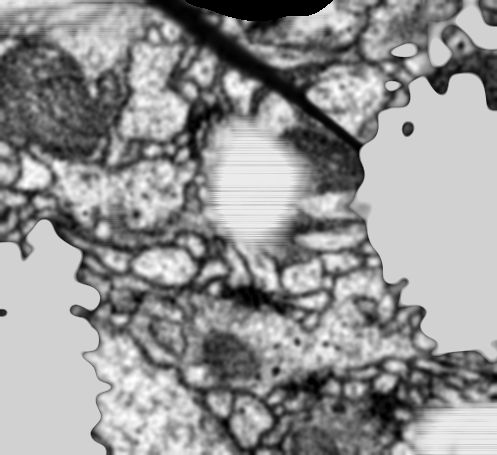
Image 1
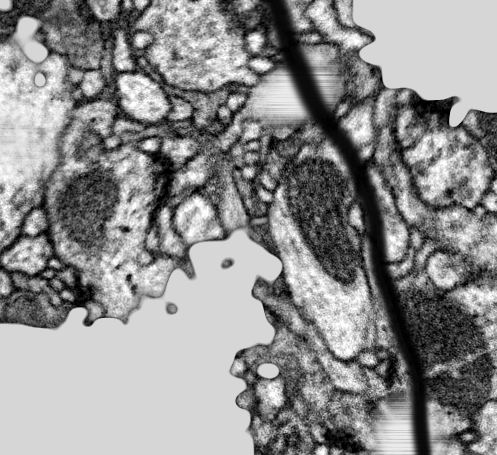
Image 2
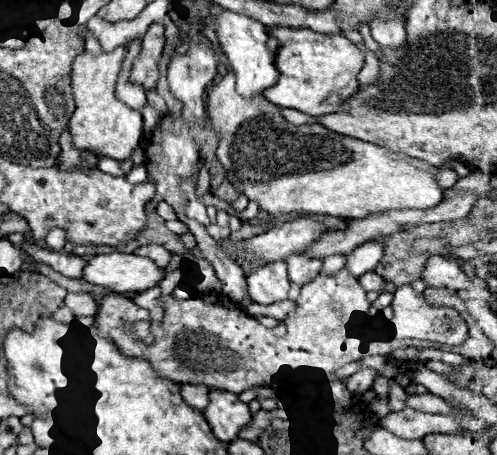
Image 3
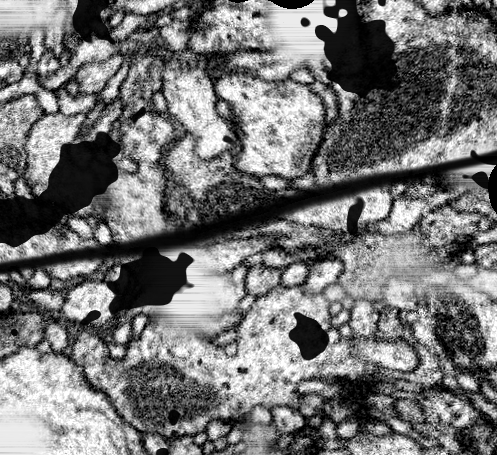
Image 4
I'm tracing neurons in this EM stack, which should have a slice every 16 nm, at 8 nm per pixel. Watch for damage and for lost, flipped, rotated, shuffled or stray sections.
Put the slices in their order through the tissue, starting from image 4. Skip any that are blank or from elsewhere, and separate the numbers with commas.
4, 2, 3, 1

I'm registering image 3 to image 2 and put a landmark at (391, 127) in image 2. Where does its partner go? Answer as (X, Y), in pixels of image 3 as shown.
(248, 0)

